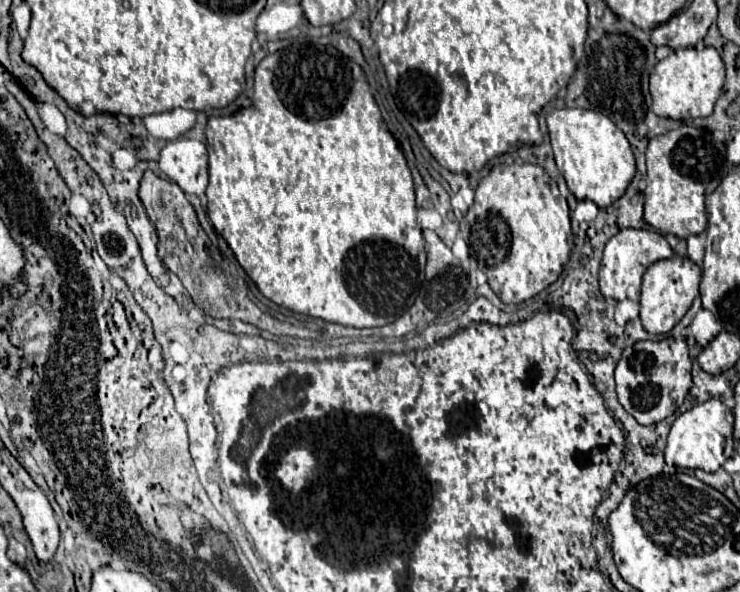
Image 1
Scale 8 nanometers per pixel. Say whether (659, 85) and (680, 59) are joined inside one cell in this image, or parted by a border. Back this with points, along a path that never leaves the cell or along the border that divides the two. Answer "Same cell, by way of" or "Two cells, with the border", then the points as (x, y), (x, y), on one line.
Same cell, by way of (669, 71)

